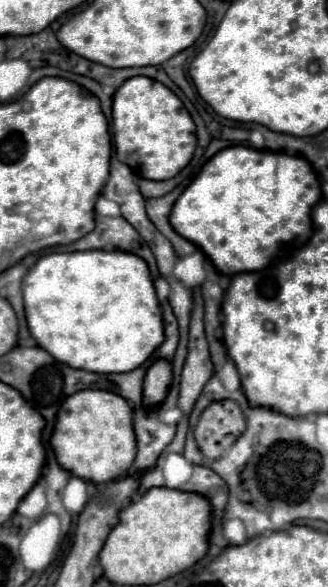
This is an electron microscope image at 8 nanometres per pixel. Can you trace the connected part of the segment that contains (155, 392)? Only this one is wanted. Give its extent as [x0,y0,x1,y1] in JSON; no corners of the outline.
[143,359,171,407]

